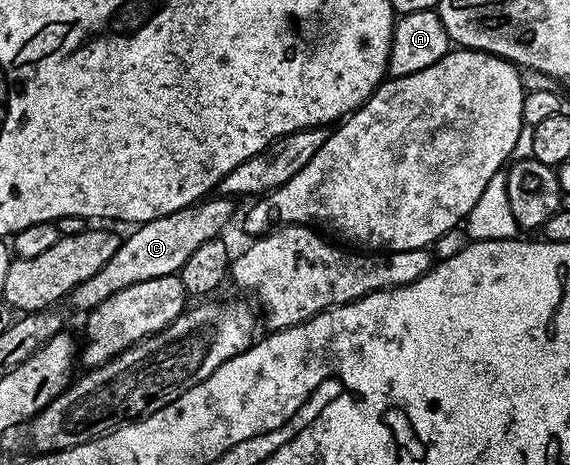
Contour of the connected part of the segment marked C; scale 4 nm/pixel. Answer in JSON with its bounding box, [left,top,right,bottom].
[69,196,234,313]

